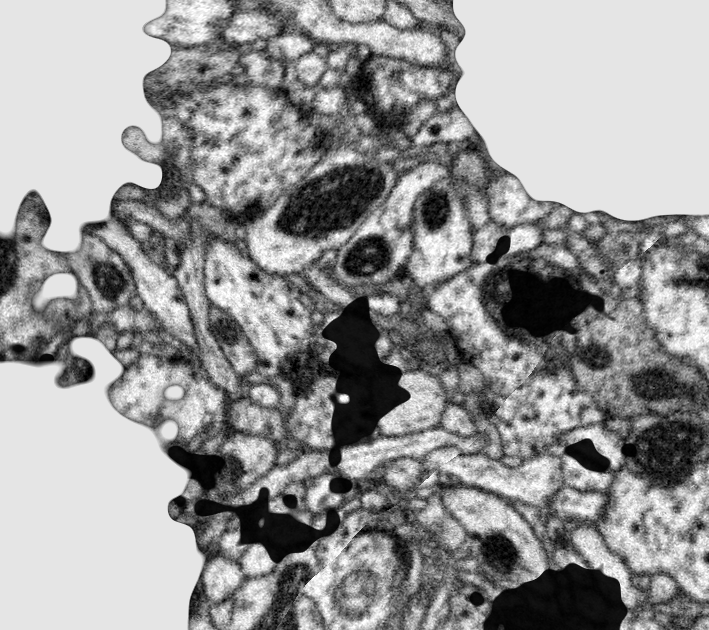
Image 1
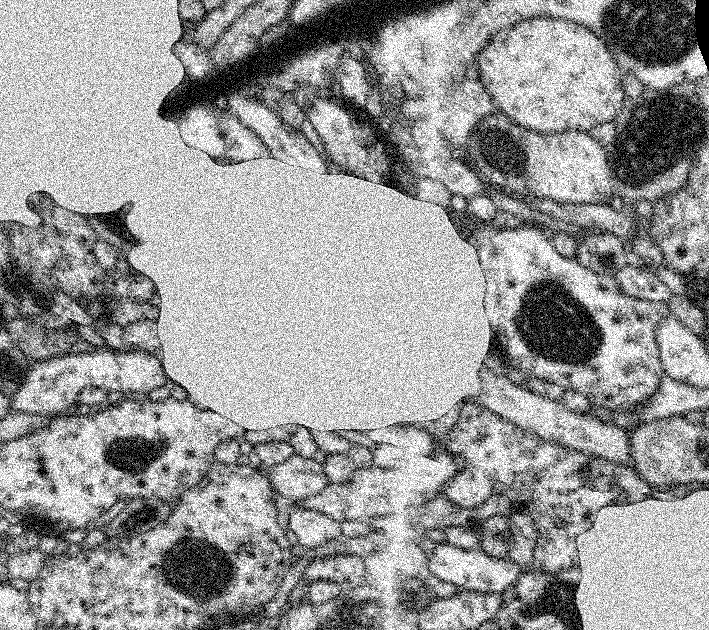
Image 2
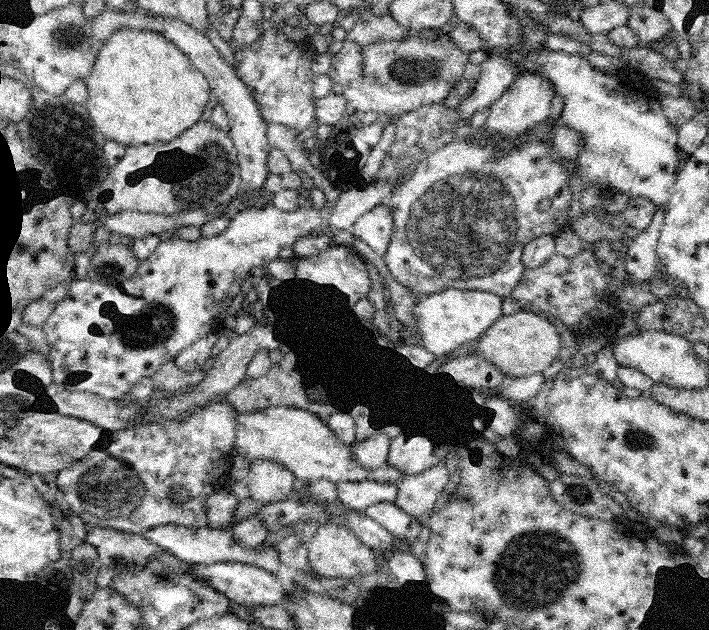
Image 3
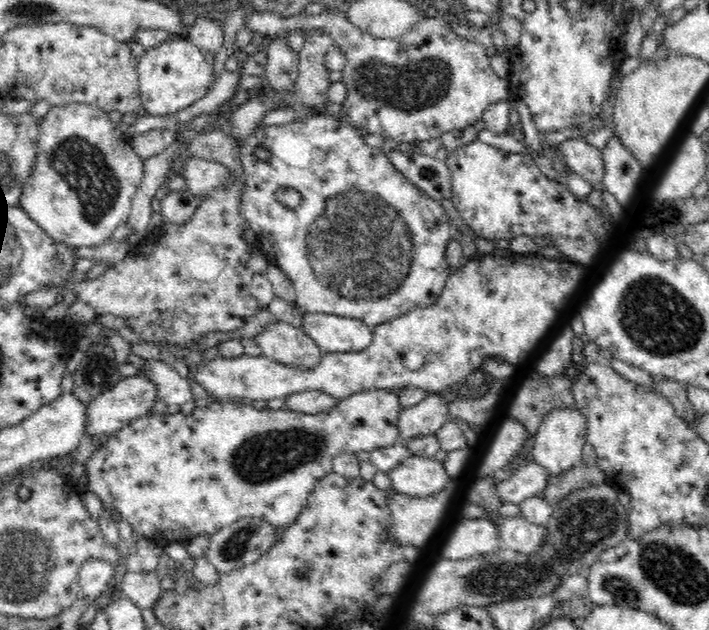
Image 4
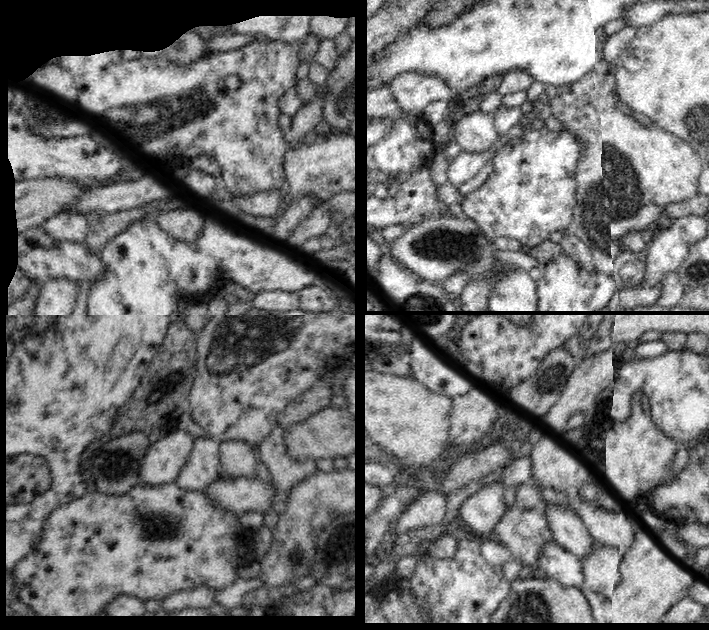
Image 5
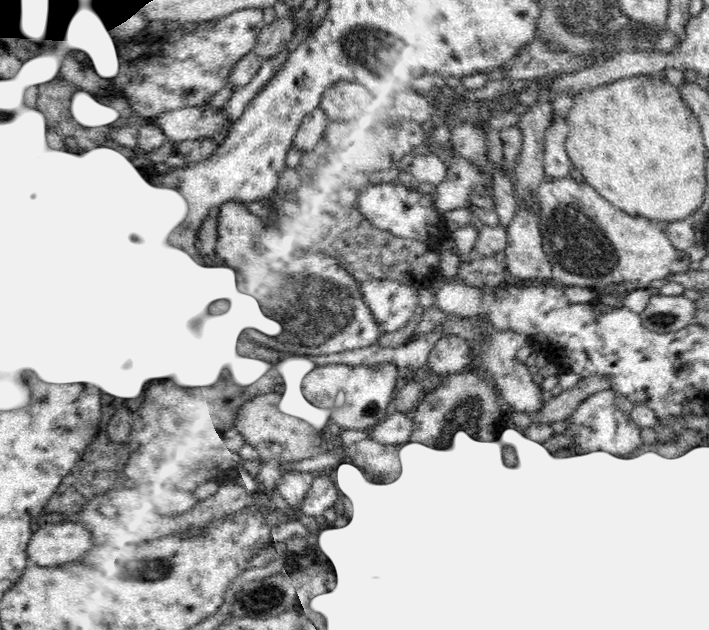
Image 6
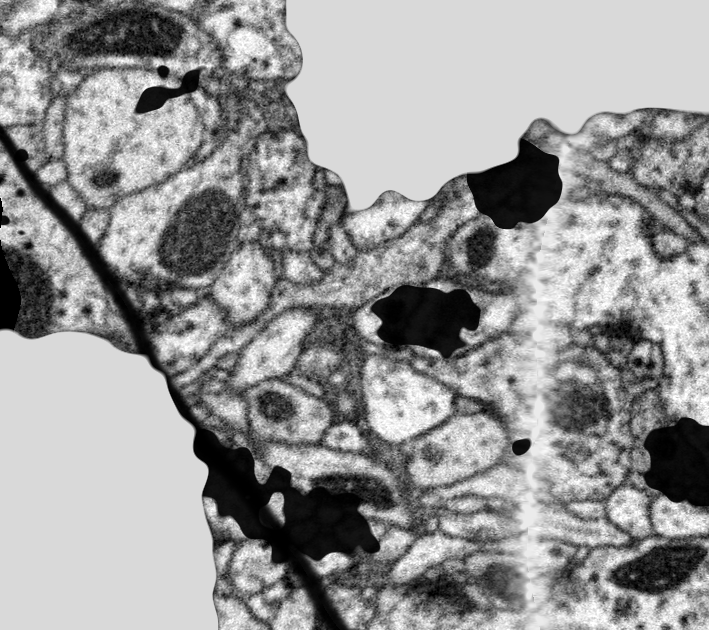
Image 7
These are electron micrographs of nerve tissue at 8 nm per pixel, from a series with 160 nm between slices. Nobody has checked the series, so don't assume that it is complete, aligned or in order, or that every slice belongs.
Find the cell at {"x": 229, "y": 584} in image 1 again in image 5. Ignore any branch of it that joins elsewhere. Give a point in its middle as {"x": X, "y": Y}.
{"x": 606, "y": 572}

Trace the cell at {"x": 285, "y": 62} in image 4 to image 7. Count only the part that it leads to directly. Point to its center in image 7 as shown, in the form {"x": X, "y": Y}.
{"x": 492, "y": 248}

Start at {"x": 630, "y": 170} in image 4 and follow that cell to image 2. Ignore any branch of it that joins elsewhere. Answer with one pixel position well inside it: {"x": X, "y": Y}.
{"x": 472, "y": 102}

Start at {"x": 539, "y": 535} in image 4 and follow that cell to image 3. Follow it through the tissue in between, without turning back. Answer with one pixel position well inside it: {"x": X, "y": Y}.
{"x": 203, "y": 546}

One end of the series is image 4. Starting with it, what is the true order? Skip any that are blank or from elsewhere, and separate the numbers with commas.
4, 2, 3, 6, 7, 5, 1

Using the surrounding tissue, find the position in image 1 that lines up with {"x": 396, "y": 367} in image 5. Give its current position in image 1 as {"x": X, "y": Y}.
{"x": 417, "y": 362}

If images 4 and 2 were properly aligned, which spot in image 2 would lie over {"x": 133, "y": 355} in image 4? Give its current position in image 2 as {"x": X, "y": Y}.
{"x": 40, "y": 352}

